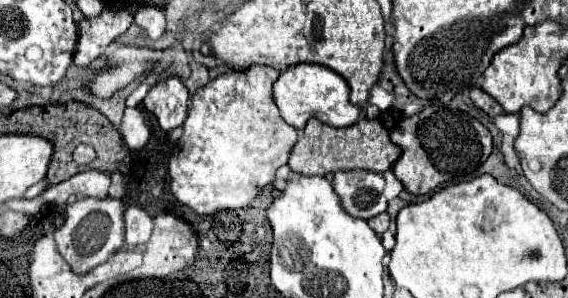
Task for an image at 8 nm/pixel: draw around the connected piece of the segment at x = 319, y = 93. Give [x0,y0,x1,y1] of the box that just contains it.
[273,63,361,129]

